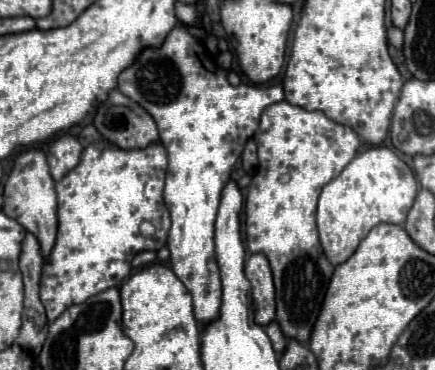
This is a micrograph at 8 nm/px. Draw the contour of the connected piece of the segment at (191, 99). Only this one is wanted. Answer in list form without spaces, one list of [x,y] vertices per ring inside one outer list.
[[[176,26],[176,28],[168,34],[168,38],[164,40],[164,44],[162,44],[160,48],[146,46],[146,48],[136,56],[134,64],[120,72],[120,76],[118,76],[118,90],[120,90],[122,94],[126,94],[128,98],[132,98],[136,104],[140,104],[140,106],[156,120],[156,124],[158,124],[160,140],[162,140],[166,152],[168,152],[168,170],[166,170],[164,202],[166,202],[166,206],[168,206],[168,210],[170,210],[172,228],[169,230],[166,246],[170,251],[172,270],[174,270],[174,274],[182,280],[182,284],[190,290],[190,294],[192,294],[192,298],[194,298],[194,316],[196,316],[196,320],[202,324],[202,322],[206,322],[206,318],[214,318],[214,310],[218,310],[218,266],[214,266],[214,214],[218,212],[218,198],[220,198],[220,194],[222,194],[222,186],[228,182],[228,178],[230,178],[230,174],[232,174],[232,168],[234,168],[236,160],[240,158],[246,140],[252,138],[252,134],[256,132],[262,110],[264,110],[266,106],[274,104],[274,102],[284,100],[284,90],[282,90],[280,84],[272,84],[272,86],[262,86],[262,84],[260,84],[260,86],[256,86],[256,84],[232,86],[232,84],[228,82],[228,70],[218,68],[218,66],[214,64],[214,60],[208,58],[208,56],[204,54],[204,46],[200,44],[200,40],[198,40],[196,36],[192,36],[190,30],[184,28],[184,26]]]

